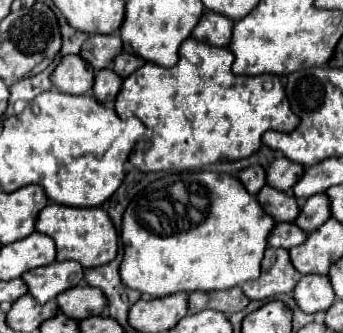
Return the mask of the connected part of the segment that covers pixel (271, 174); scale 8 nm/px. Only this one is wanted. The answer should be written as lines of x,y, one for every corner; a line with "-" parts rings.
278,157
268,169
266,169
266,185
278,189
278,191
290,191
294,187
294,183
302,177
304,173
304,167
290,161
290,159
284,159
284,157

